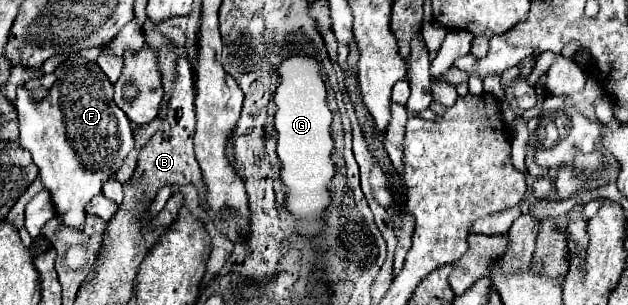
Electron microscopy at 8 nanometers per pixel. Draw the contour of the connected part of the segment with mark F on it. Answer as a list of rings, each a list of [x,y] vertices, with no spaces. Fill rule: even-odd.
[[[74,56],[68,62],[62,62],[56,70],[56,82],[48,90],[48,96],[44,100],[34,100],[34,94],[18,86],[18,96],[16,96],[16,110],[20,118],[20,144],[30,150],[34,164],[40,170],[40,178],[44,182],[44,188],[52,194],[58,218],[62,224],[70,228],[82,228],[84,224],[84,206],[102,192],[104,180],[114,176],[118,168],[124,164],[124,158],[128,152],[134,148],[134,138],[132,138],[132,128],[128,116],[114,104],[112,94],[114,86],[110,80],[106,80],[106,74],[98,68],[98,64]]]

